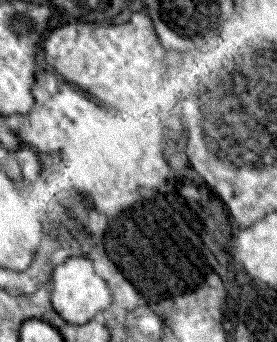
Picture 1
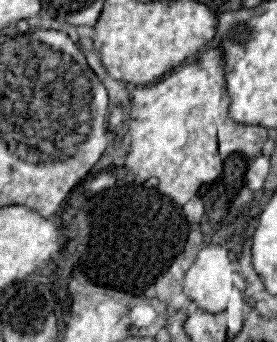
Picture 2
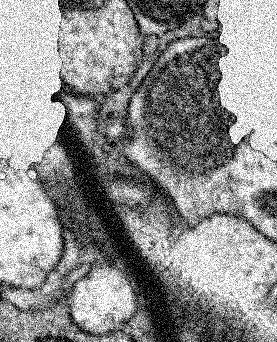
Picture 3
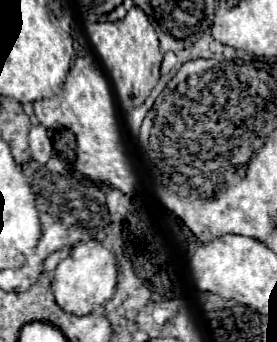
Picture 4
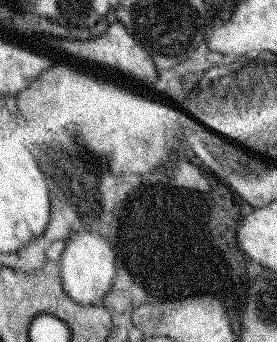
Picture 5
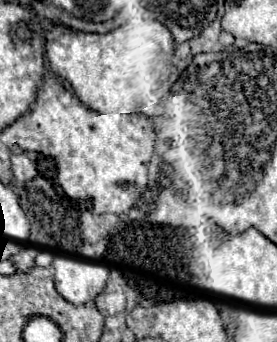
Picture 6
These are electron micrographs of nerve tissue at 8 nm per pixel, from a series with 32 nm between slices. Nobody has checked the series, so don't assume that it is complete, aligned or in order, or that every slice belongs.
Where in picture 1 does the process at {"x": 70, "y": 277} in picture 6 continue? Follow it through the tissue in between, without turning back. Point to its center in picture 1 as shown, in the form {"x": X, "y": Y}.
{"x": 78, "y": 293}

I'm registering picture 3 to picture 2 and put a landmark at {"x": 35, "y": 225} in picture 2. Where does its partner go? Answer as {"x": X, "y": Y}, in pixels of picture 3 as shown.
{"x": 204, "y": 232}

